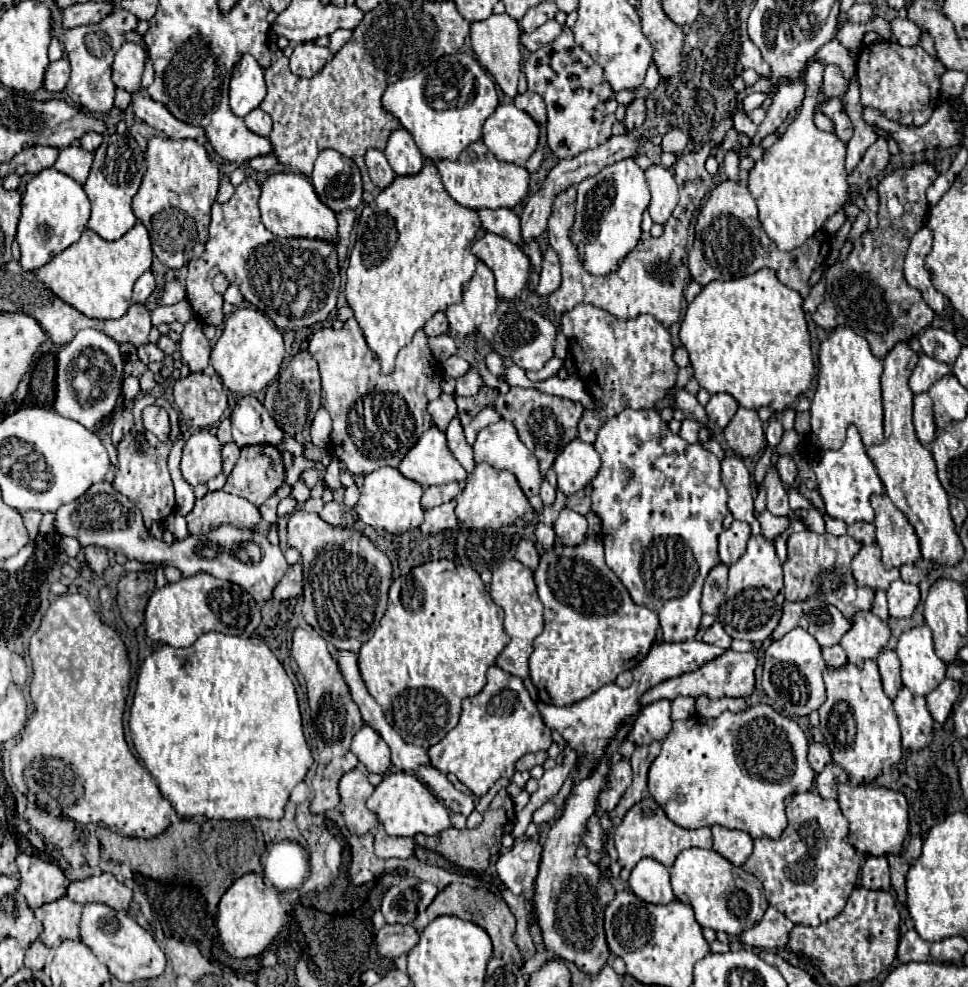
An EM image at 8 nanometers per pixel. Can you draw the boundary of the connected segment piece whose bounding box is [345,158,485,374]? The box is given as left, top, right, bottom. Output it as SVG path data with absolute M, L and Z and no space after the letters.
M425 158L423 168L415 176L397 176L371 204L365 204L355 224L357 240L349 256L345 294L369 348L377 354L385 374L395 368L397 352L411 342L413 334L423 328L435 312L461 300L463 284L469 282L477 264L477 258L471 254L471 244L485 234L483 226L479 228L479 222L475 210L457 204L445 192L441 176L429 158Z

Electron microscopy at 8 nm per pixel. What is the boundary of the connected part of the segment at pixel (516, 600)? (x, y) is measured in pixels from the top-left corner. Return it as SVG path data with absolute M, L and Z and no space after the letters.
M509 560L501 564L493 572L491 580L491 598L495 604L499 604L505 612L505 632L509 634L509 644L503 648L503 652L497 656L497 666L505 672L527 678L529 676L529 656L533 652L533 640L543 630L543 604L537 596L533 572L519 564L519 560Z

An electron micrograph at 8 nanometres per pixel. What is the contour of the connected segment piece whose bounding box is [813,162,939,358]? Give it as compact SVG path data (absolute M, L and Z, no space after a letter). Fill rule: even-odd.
M913 164L911 168L893 170L879 184L881 210L879 210L879 228L875 232L865 232L853 242L853 252L847 260L831 266L827 270L827 294L825 300L813 314L813 320L827 332L837 326L851 328L855 334L863 336L871 352L877 358L883 358L897 342L909 340L913 334L931 324L935 312L927 306L921 292L911 288L903 276L903 256L911 236L925 226L925 216L929 210L925 190L939 176L935 164ZM889 200L897 200L901 210L889 208Z

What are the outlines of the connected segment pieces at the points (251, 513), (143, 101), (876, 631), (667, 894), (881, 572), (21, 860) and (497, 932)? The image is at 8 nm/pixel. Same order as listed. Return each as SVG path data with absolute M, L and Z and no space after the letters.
M223 490L207 492L195 502L195 508L187 514L187 524L191 534L201 534L213 530L221 524L231 524L235 528L253 530L261 522L257 506L241 496L227 494Z
M137 92L133 96L133 112L135 112L135 116L139 120L147 122L155 130L165 132L173 140L179 140L179 138L195 138L195 140L201 142L205 138L203 128L177 120L163 104L155 104L155 100L143 98L141 92Z
M857 612L851 630L841 638L841 648L855 666L863 666L865 660L875 660L889 640L889 626L873 612Z
M653 858L639 860L639 864L631 870L629 886L637 898L651 904L669 904L675 900L669 884L669 870Z
M877 544L863 546L851 562L851 572L857 586L869 586L873 590L887 590L893 580L899 578L899 570L885 570L881 564L881 548Z
M24 852L16 857L16 865L20 874L19 892L27 898L27 904L33 910L61 898L67 892L69 880L59 866Z
M449 884L447 888L443 888L439 892L439 896L435 896L435 900L429 904L427 908L429 920L435 920L441 914L451 914L463 920L469 920L481 928L485 928L485 932L489 934L491 942L493 942L493 956L503 958L503 960L511 960L517 966L523 966L523 958L519 956L519 950L513 942L513 934L515 934L515 916L511 914L509 906L503 900L497 900L497 896L493 896L487 888L471 888L467 884Z

